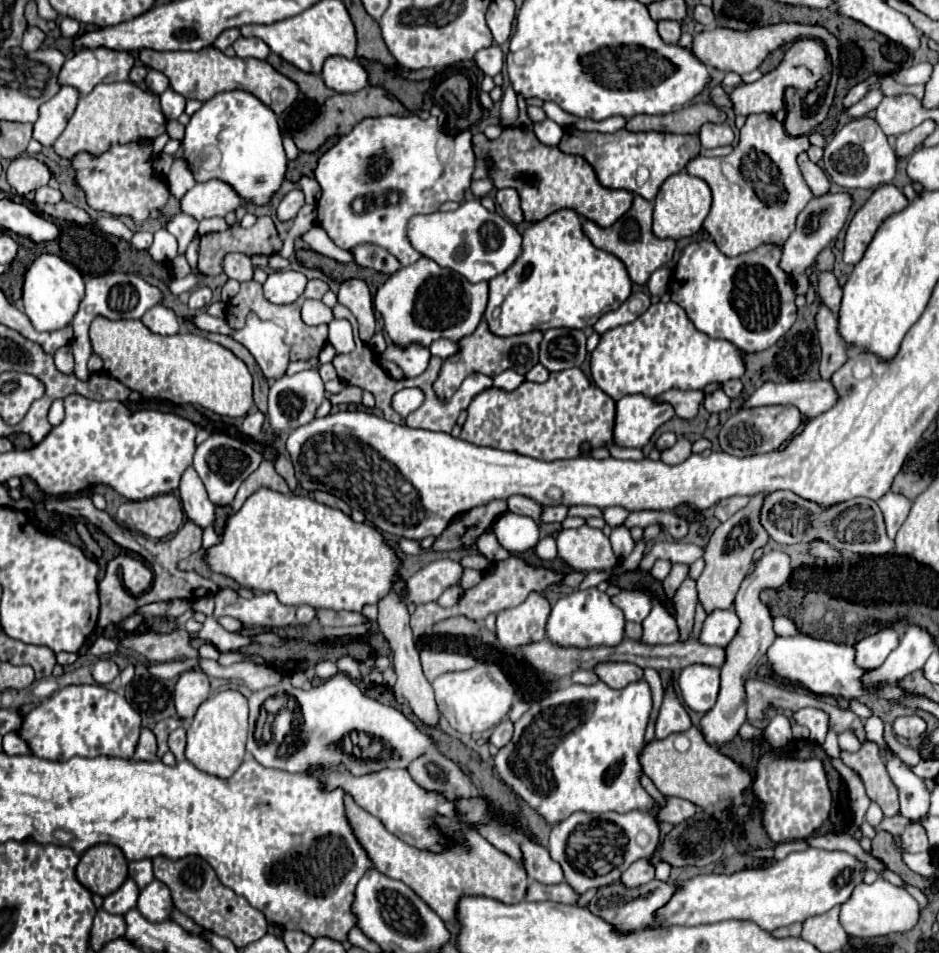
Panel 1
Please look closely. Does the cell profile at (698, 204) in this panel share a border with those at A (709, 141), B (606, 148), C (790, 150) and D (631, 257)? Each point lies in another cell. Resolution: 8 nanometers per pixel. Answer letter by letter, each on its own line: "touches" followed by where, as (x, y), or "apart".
A: apart
B: touches (665, 180)
C: touches (710, 191)
D: touches (652, 226)

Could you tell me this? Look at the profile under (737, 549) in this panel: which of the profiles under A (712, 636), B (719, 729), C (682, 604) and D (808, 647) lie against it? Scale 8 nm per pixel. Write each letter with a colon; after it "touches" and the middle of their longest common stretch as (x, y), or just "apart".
A: touches (718, 609)
B: touches (741, 583)
C: touches (696, 591)
D: apart

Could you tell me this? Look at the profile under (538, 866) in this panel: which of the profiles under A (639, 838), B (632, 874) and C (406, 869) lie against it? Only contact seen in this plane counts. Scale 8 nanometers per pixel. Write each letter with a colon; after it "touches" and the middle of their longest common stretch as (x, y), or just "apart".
A: touches (557, 862)
B: apart
C: touches (525, 872)

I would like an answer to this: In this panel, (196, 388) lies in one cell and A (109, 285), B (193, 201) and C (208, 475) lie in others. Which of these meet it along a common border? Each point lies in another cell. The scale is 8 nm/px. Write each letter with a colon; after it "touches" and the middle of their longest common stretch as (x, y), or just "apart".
A: touches (107, 318)
B: apart
C: apart

